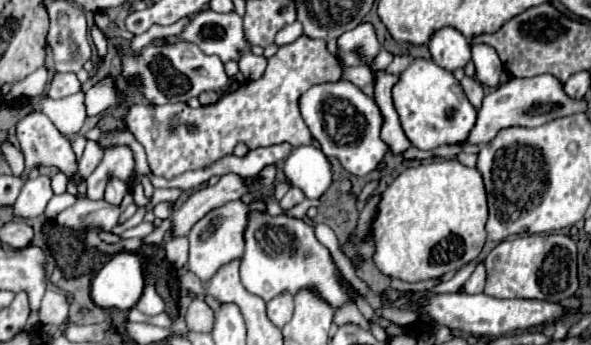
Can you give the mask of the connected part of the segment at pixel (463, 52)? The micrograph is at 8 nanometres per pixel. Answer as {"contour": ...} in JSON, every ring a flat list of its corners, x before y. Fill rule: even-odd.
{"contour":[[454,28,438,30,428,42,428,50,432,54,432,60,448,72,464,68,470,62,470,44]]}

